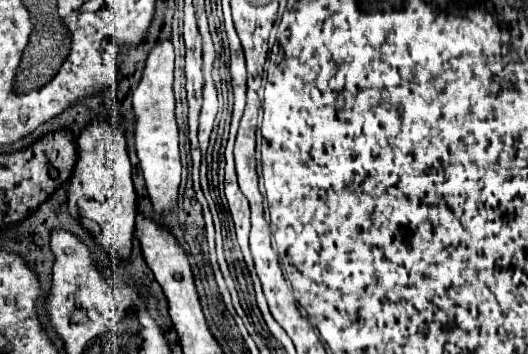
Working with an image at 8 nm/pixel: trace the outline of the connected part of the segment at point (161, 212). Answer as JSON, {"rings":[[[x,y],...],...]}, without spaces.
{"rings":[[[160,41],[150,51],[138,89],[134,91],[136,111],[136,153],[146,179],[146,189],[156,217],[164,220],[174,206],[180,185],[179,130],[176,125],[176,101],[172,93],[174,81],[174,47],[170,41]]]}

